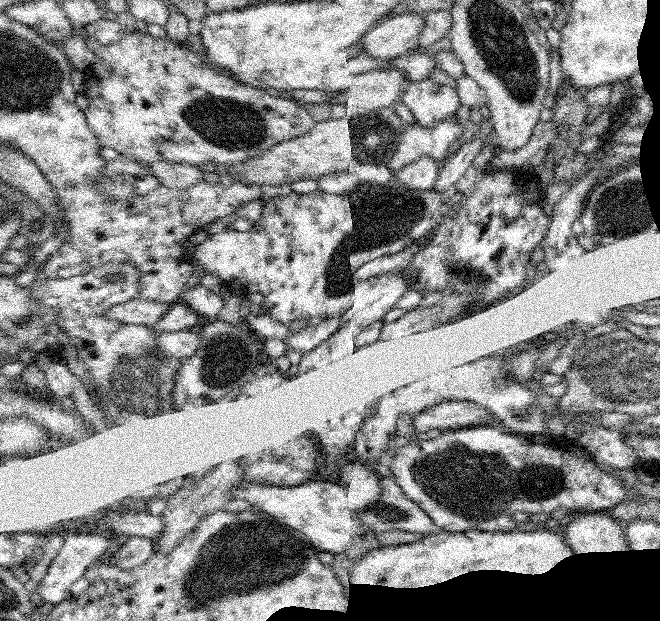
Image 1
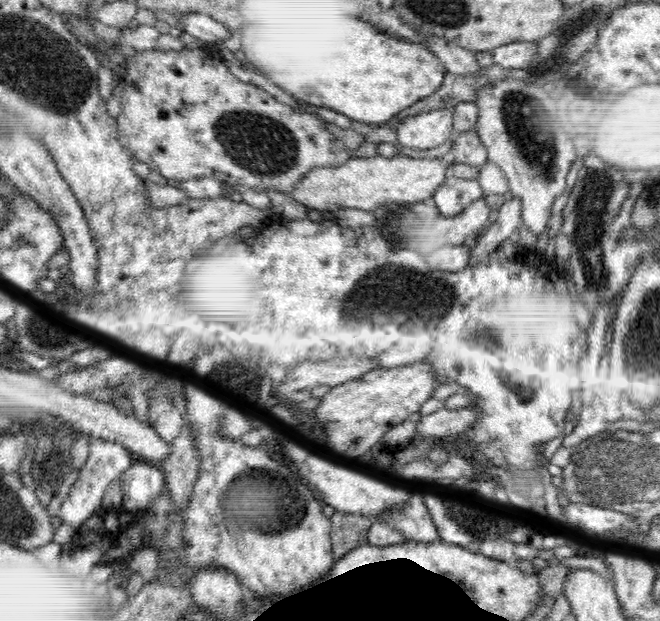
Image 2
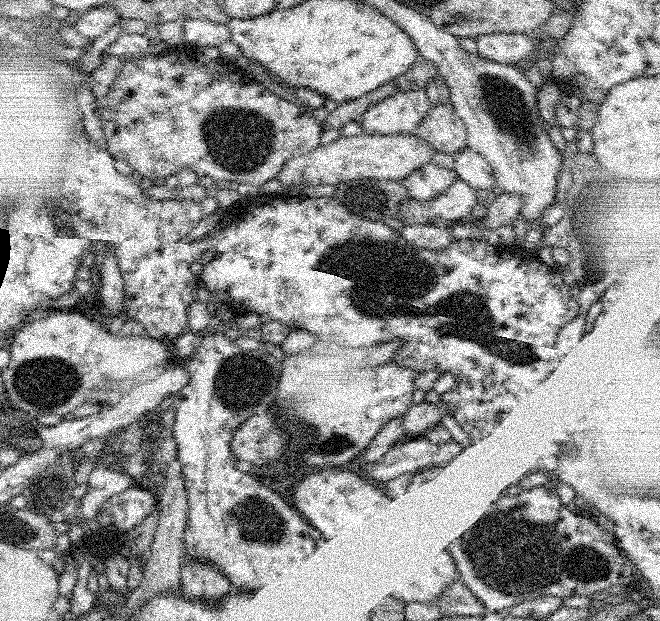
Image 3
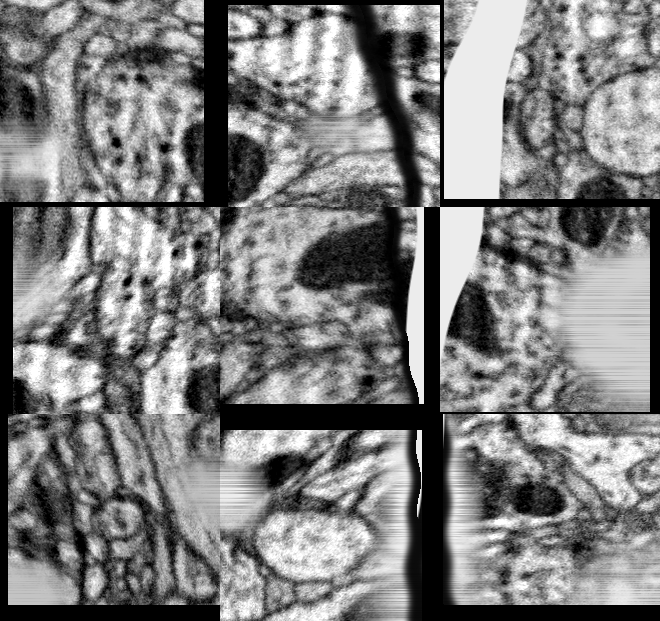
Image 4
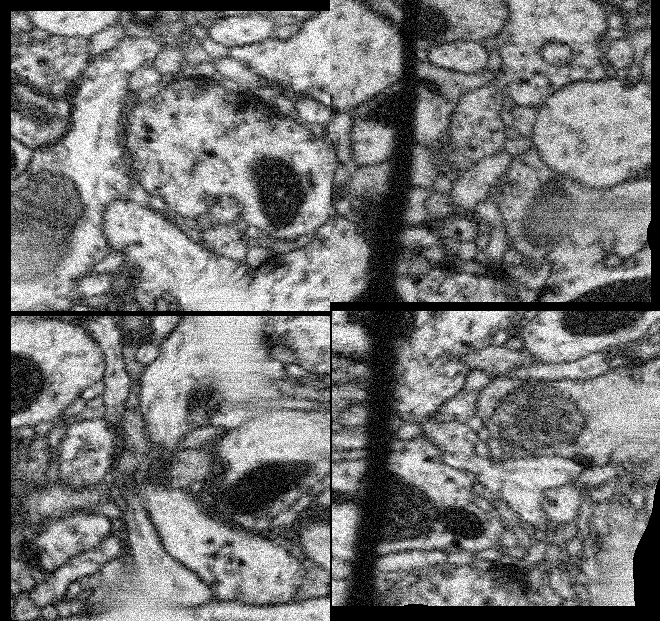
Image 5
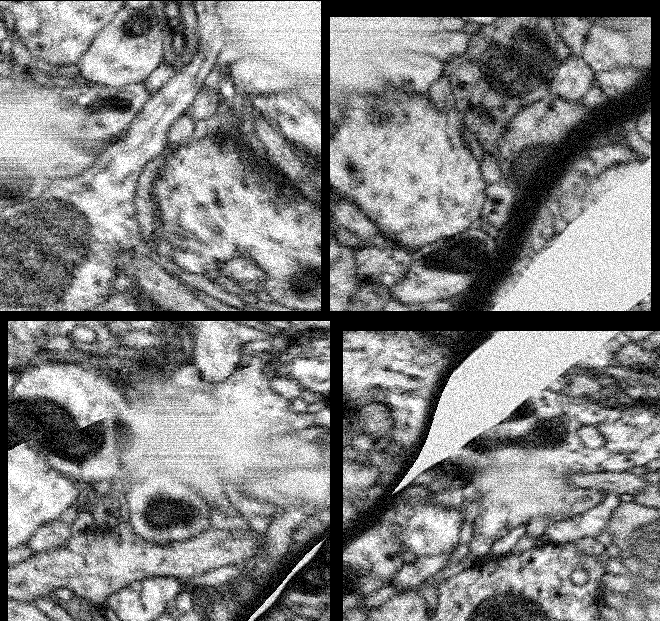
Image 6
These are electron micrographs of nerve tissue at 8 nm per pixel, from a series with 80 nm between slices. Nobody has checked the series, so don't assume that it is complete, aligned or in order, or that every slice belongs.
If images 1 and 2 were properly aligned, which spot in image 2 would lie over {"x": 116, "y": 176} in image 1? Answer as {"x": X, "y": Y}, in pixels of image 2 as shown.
{"x": 138, "y": 194}

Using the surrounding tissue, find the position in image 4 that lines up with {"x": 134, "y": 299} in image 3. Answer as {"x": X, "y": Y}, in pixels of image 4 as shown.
{"x": 98, "y": 327}

